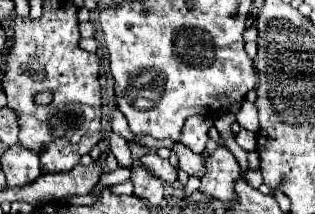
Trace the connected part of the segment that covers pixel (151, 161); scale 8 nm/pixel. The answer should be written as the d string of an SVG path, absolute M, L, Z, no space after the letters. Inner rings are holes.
M148 153L142 157L142 167L146 167L148 171L152 171L158 179L166 181L166 183L174 183L178 177L178 169L170 165L168 159L162 159L154 153Z

